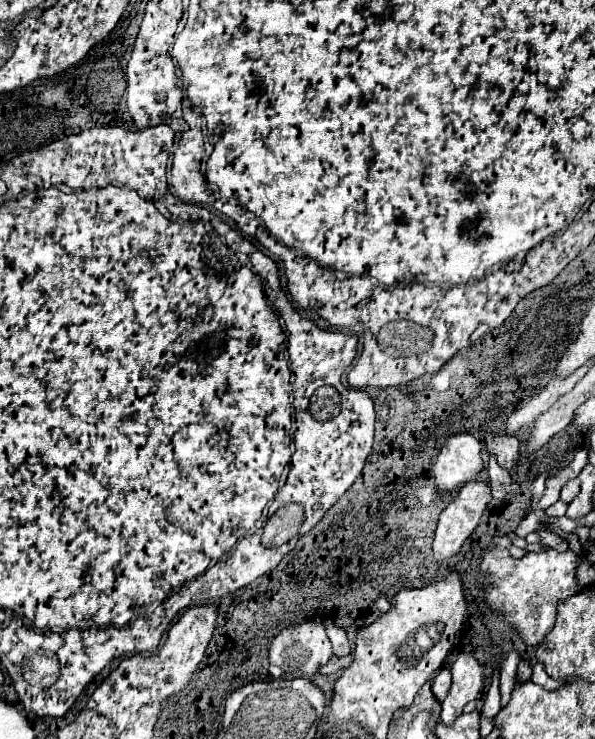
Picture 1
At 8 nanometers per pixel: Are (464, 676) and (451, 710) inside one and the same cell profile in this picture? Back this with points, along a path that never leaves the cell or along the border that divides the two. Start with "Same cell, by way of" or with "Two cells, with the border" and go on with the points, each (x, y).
Same cell, by way of (448, 708)

